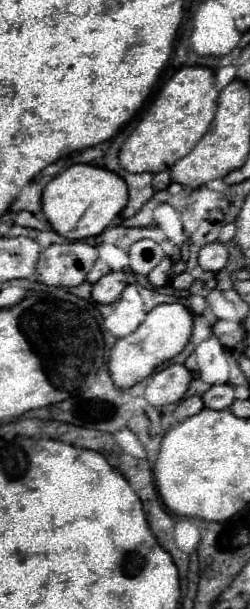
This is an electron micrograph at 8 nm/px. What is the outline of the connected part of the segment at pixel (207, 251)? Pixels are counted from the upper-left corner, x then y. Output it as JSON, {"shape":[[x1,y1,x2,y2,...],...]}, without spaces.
{"shape":[[222,242,206,244,198,254,198,264,204,270,212,270,212,272,224,270,226,262,228,262,228,250,226,250,226,244,222,244]]}

